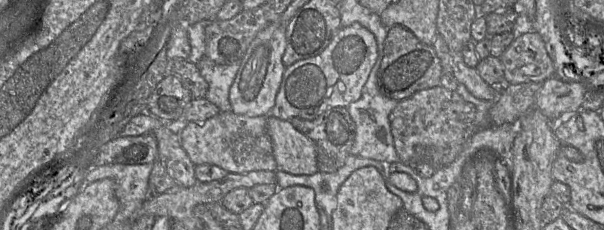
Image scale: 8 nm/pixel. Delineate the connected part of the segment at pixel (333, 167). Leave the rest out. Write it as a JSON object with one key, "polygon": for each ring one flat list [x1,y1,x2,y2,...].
{"polygon":[[328,108,313,119,292,118,289,121,313,142,318,171,333,173,345,164,356,133,347,108]]}

